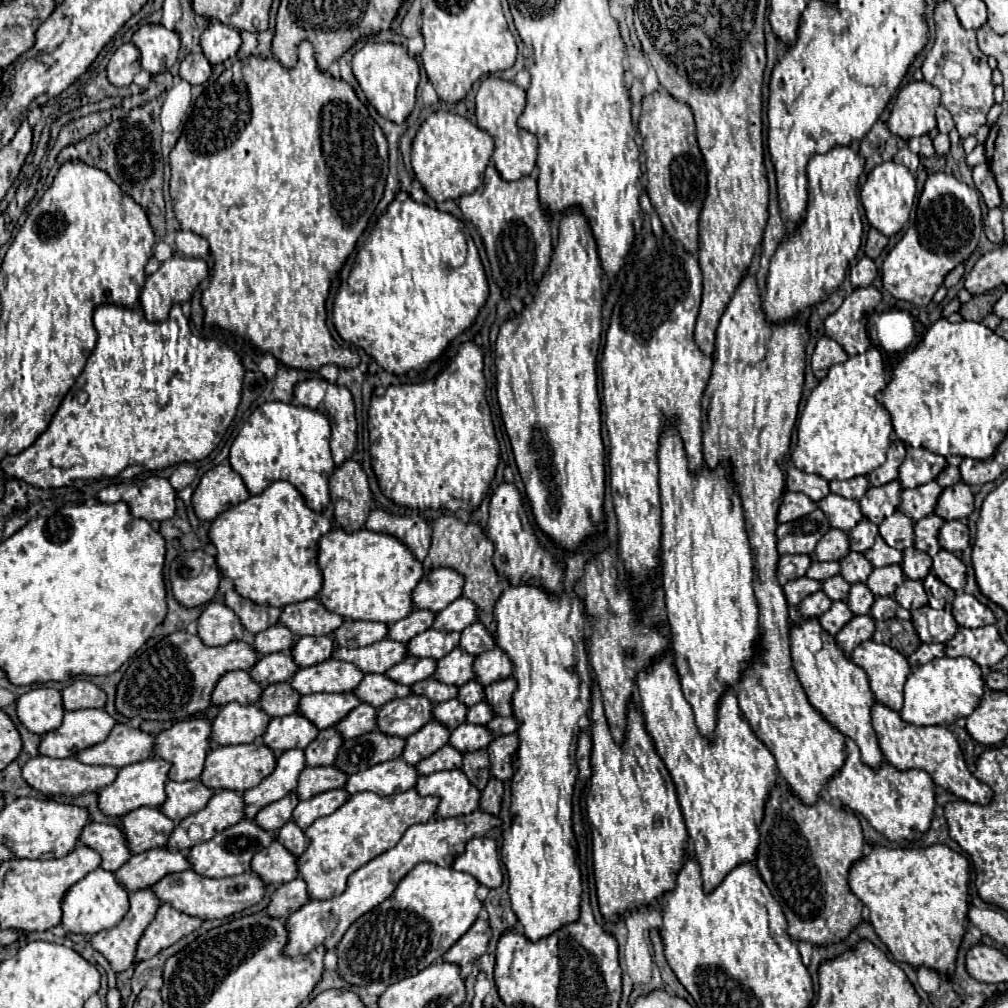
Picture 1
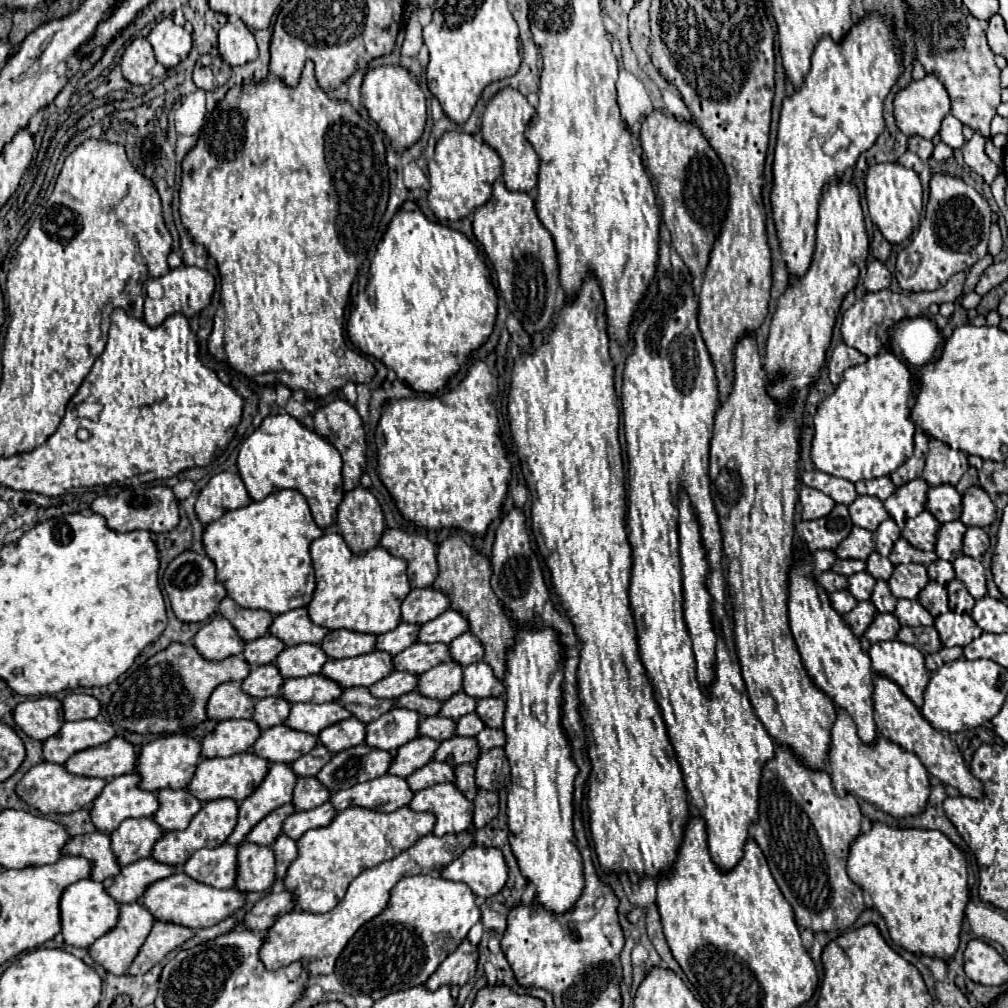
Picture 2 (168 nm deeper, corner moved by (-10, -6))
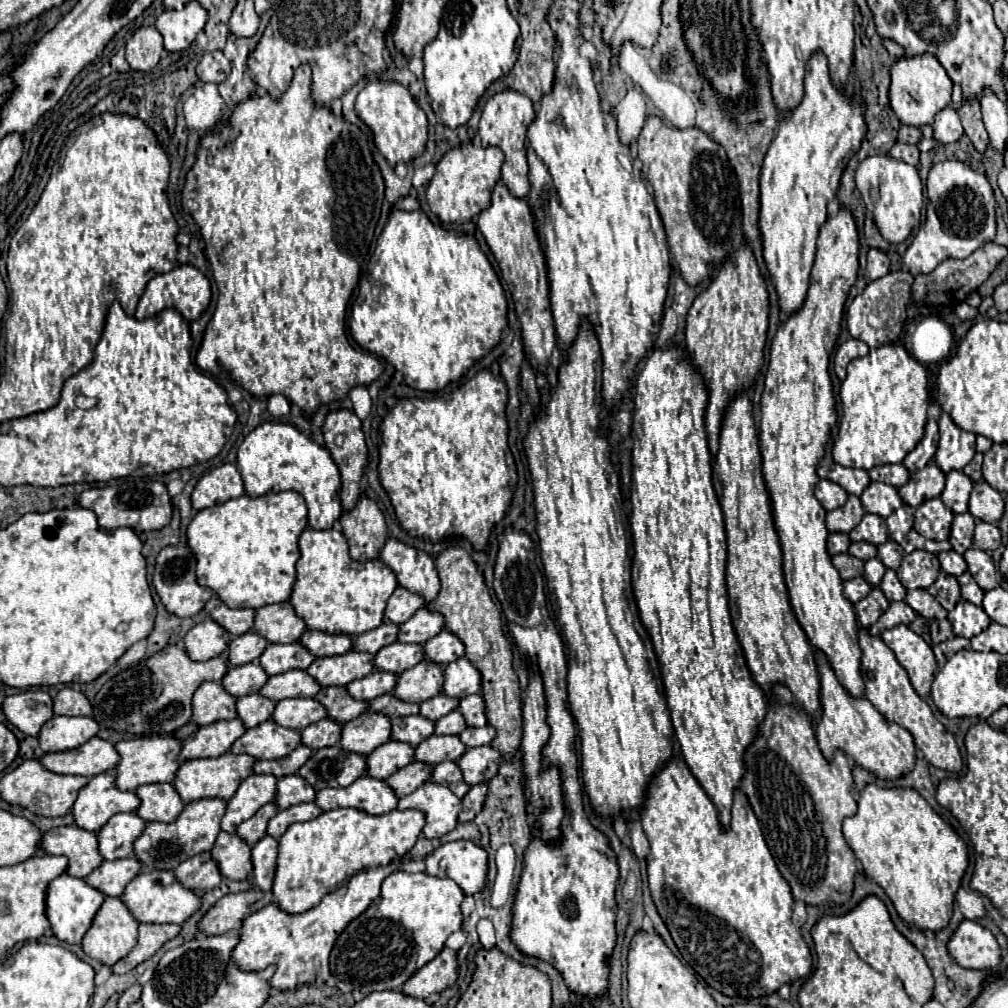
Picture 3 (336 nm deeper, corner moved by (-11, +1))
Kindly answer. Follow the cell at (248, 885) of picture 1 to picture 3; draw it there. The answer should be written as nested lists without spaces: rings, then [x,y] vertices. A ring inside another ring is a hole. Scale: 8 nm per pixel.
[[[152,871],[136,875],[124,889],[120,897],[126,909],[134,915],[138,923],[178,923],[182,925],[200,907],[200,897],[194,891],[184,889],[172,871]]]

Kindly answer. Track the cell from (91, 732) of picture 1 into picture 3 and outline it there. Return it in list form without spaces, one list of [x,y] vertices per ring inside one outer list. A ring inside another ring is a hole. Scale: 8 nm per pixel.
[[[52,717],[38,733],[44,753],[68,751],[84,745],[98,733],[98,723],[92,717]]]

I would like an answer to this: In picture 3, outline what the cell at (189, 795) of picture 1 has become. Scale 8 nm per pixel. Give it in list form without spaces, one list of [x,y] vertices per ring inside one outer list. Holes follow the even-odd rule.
[[[152,783],[152,785],[140,785],[140,789],[134,791],[140,797],[140,807],[136,809],[136,815],[140,819],[148,821],[174,821],[184,803],[176,789],[170,783]]]

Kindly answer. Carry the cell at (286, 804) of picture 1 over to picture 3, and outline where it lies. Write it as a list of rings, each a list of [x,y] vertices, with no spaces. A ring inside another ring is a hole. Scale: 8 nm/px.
[[[266,803],[264,807],[260,807],[248,821],[240,823],[236,833],[240,837],[244,837],[244,841],[248,841],[248,845],[254,845],[256,841],[260,841],[266,835],[266,823],[270,821],[270,817],[276,815],[276,805],[274,803]]]

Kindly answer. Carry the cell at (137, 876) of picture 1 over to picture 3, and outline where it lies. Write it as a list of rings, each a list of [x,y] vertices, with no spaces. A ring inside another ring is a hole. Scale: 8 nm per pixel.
[[[136,857],[116,859],[116,861],[102,861],[90,875],[84,877],[88,885],[98,889],[104,895],[120,897],[124,887],[140,873],[140,863]]]

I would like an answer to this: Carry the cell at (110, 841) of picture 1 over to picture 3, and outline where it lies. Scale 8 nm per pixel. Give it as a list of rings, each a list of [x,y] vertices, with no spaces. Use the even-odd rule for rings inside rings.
[[[76,825],[56,827],[42,833],[40,851],[48,855],[68,857],[66,875],[72,877],[86,877],[92,869],[96,869],[102,863],[96,833],[84,831]]]

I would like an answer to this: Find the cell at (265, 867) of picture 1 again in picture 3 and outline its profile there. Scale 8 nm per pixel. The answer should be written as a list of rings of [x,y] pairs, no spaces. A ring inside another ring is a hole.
[[[220,831],[210,853],[212,853],[212,859],[216,861],[222,877],[226,877],[226,879],[244,881],[252,873],[250,845],[246,845],[244,839],[240,839],[236,833]]]

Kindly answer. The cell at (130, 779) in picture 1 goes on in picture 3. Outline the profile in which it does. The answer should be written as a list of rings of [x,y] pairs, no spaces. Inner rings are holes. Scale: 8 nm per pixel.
[[[114,771],[92,777],[78,793],[72,815],[80,829],[98,831],[112,815],[136,811],[140,799],[132,791],[120,791],[114,783]]]

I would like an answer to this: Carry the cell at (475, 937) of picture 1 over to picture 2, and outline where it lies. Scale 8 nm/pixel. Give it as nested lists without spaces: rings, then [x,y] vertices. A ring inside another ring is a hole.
[[[463,940],[463,944],[453,954],[449,954],[435,970],[435,974],[425,982],[425,988],[435,990],[443,984],[463,986],[475,976],[477,962],[479,962],[479,946],[471,944],[469,940]]]

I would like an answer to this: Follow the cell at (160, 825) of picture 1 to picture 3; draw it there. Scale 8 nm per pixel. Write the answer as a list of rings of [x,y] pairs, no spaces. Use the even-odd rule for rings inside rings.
[[[118,813],[98,831],[98,853],[102,859],[122,859],[132,855],[134,839],[144,831],[146,823],[136,813]]]

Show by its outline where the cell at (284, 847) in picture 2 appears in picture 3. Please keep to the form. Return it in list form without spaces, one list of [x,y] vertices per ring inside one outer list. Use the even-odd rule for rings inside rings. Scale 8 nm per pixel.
[[[270,835],[262,837],[252,847],[252,889],[258,891],[270,891],[276,871],[276,853],[278,853],[278,841]]]

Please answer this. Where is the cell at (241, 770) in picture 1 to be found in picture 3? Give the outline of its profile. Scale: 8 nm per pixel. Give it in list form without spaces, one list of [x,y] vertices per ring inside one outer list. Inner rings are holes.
[[[230,751],[220,757],[214,757],[214,759],[190,759],[180,765],[172,785],[184,803],[190,803],[196,799],[206,799],[206,797],[216,797],[216,799],[228,801],[236,793],[240,781],[244,781],[244,777],[252,775],[254,761],[256,759],[252,759],[250,755],[234,755]]]

